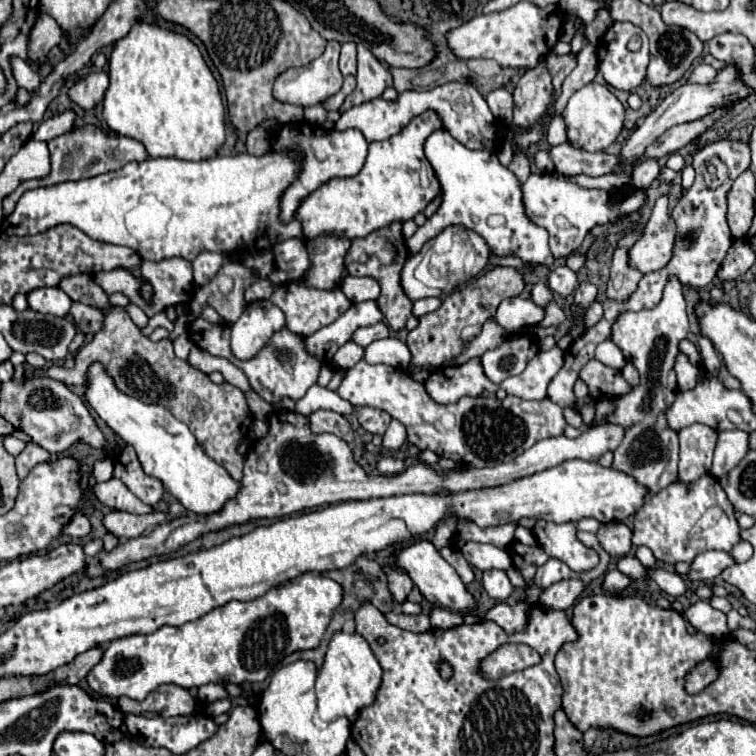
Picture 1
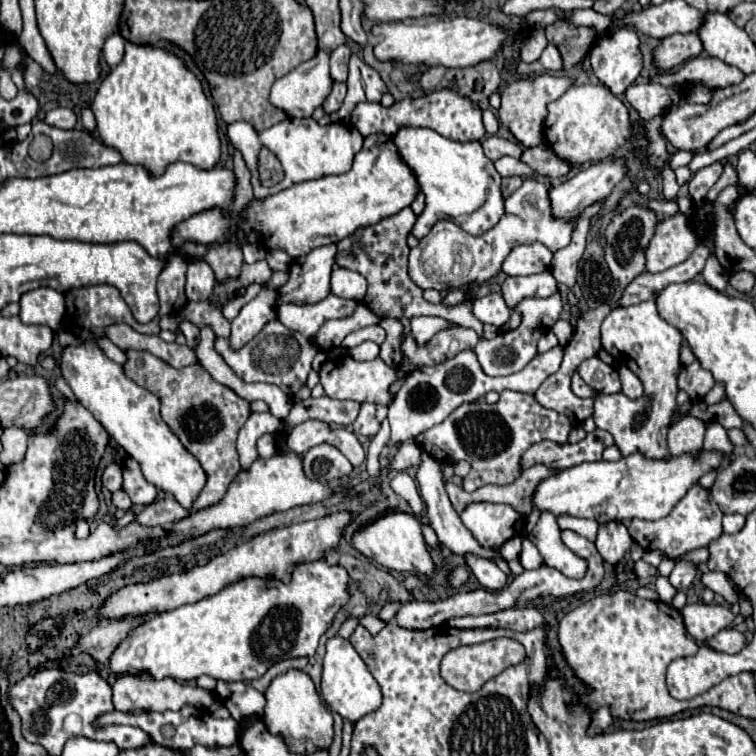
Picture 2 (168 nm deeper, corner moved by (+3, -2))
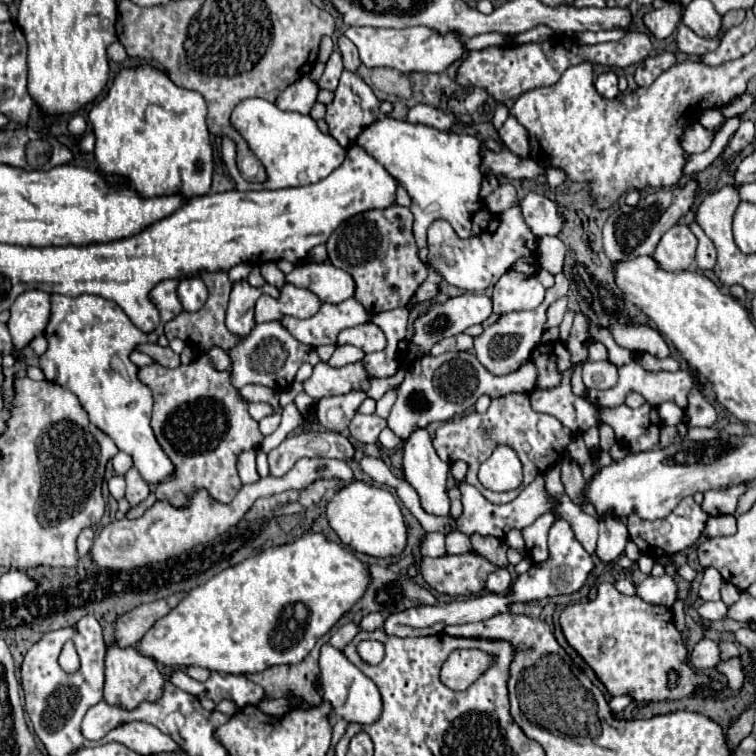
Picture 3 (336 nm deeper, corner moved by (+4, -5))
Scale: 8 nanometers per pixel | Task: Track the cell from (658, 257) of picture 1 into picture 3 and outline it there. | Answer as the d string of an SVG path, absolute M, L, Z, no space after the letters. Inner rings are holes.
M675 225L663 235L653 257L667 271L683 271L693 267L695 249L697 237L691 233L691 229L687 225Z

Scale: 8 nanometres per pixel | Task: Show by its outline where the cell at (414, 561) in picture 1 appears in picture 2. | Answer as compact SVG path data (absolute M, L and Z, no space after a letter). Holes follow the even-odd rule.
M388 512L386 516L374 520L370 526L358 530L352 538L356 550L360 550L366 558L376 564L396 570L396 572L414 572L414 574L434 574L434 562L428 552L428 546L422 536L422 528L412 514Z

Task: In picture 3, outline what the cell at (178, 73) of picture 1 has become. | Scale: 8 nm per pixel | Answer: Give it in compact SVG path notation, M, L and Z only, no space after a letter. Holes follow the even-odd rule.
M153 67L123 69L107 95L97 101L89 113L89 121L95 133L95 161L103 175L115 175L127 181L139 197L161 197L161 195L207 195L211 189L213 175L213 149L209 141L209 129L205 123L207 105L203 95L197 91L177 87L165 71Z

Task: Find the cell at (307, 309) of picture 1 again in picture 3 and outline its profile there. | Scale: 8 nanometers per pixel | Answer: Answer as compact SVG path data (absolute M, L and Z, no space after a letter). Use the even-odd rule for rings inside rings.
M345 299L337 305L323 303L321 309L307 319L283 317L283 327L301 343L319 347L319 345L337 345L337 335L343 329L367 323L371 315L363 309L359 301Z

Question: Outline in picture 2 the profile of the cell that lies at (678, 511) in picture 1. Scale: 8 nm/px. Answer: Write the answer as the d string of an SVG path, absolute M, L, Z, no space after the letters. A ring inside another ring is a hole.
M694 484L684 498L672 508L672 512L666 518L660 520L632 520L628 526L628 532L634 542L638 542L644 550L658 550L666 558L678 560L686 552L692 552L696 548L708 546L712 540L718 540L722 536L722 510L718 508L716 500L712 498L710 490L702 488L700 484Z

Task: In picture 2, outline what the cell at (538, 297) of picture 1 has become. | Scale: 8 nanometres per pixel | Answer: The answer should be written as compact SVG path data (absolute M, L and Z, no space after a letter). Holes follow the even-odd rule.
M554 294L554 296L548 296L548 298L536 298L536 296L524 298L516 306L516 312L522 314L522 324L516 330L500 332L492 340L480 340L478 346L474 348L480 366L482 366L484 374L488 374L488 376L508 376L508 374L520 372L538 354L536 342L558 320L558 316L562 312L562 300L560 300L560 294Z

